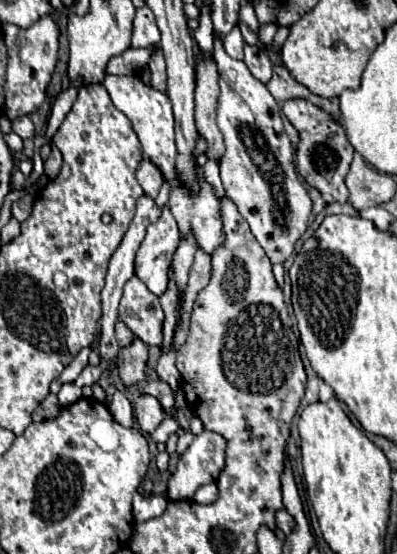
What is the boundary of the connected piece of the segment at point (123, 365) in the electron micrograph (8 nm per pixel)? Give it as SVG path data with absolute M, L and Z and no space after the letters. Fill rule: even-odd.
M134 340L130 346L126 346L118 352L116 366L118 366L120 380L126 388L144 380L146 360L148 360L148 348L142 340Z

